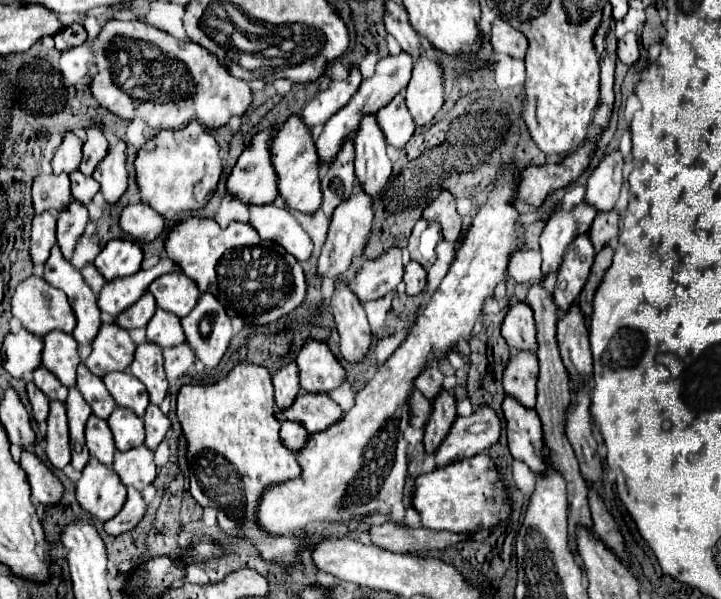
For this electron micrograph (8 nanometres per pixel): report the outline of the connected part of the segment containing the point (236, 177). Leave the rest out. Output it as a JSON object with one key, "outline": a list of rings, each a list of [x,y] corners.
{"outline":[[[272,124],[264,130],[260,130],[258,134],[254,134],[250,140],[250,146],[240,154],[232,174],[228,176],[228,182],[226,182],[228,192],[232,192],[244,204],[268,204],[278,194],[278,176],[276,176],[276,170],[272,164],[272,152],[270,152],[276,132],[278,132],[278,126]]]}

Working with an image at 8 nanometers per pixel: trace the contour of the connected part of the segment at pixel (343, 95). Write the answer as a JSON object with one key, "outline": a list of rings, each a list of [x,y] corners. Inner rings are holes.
{"outline":[[[352,64],[350,66],[348,80],[342,80],[342,82],[332,80],[328,84],[328,88],[322,90],[322,92],[318,92],[318,96],[304,108],[304,112],[302,112],[304,122],[310,128],[320,126],[320,124],[326,124],[328,118],[332,114],[336,114],[354,96],[354,92],[360,86],[360,82],[362,82],[360,70],[358,70],[356,64]]]}

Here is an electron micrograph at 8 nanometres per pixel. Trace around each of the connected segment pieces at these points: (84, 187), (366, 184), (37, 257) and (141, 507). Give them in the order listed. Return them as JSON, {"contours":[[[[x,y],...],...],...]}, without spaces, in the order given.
{"contours":[[[[80,170],[70,174],[70,182],[72,182],[72,196],[82,204],[88,204],[100,190],[100,184],[96,184],[94,178],[84,176]]],[[[374,114],[362,116],[358,132],[354,136],[354,148],[356,178],[370,196],[378,196],[392,172],[392,162],[386,154],[384,132],[380,130]]],[[[42,212],[34,216],[32,222],[32,244],[30,254],[34,264],[44,264],[50,256],[50,248],[56,242],[56,218],[50,212]]],[[[128,488],[128,498],[126,498],[122,510],[112,520],[104,522],[104,532],[118,536],[126,530],[132,530],[144,516],[144,510],[146,510],[146,504],[144,504],[140,492],[136,488]]]]}

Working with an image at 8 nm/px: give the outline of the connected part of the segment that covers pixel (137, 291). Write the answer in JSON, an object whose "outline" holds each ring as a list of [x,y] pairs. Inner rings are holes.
{"outline":[[[164,258],[158,264],[154,264],[152,268],[142,268],[132,276],[126,278],[116,278],[104,284],[104,288],[98,294],[98,308],[100,312],[106,312],[110,316],[118,316],[120,312],[124,312],[128,306],[132,306],[136,300],[140,300],[140,296],[144,294],[144,290],[162,274],[168,274],[172,270],[178,270],[176,264],[172,264],[172,260]]]}

